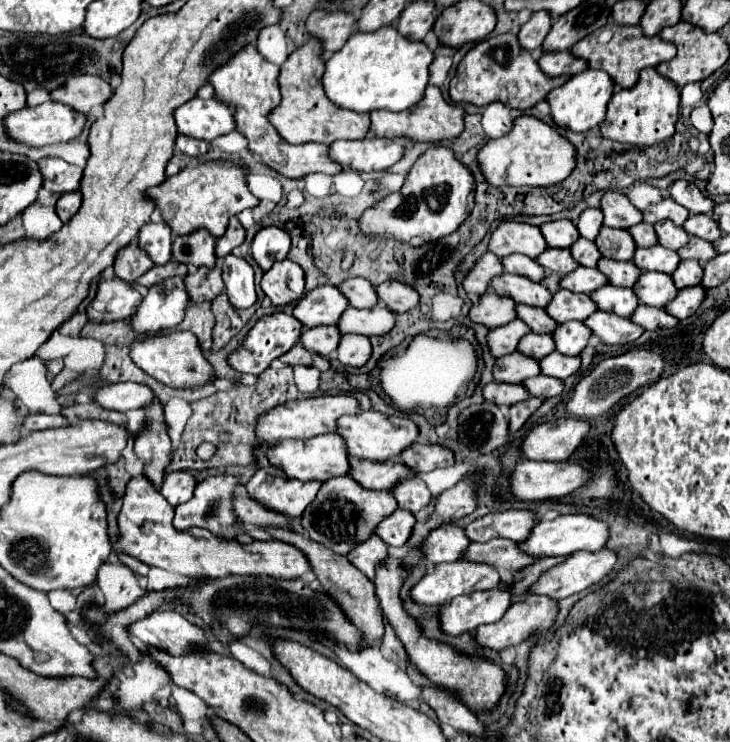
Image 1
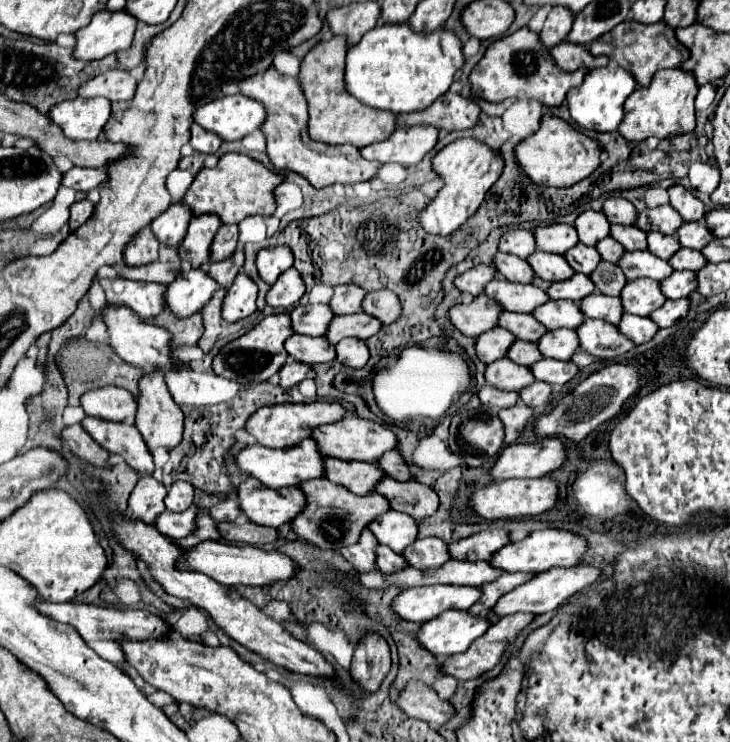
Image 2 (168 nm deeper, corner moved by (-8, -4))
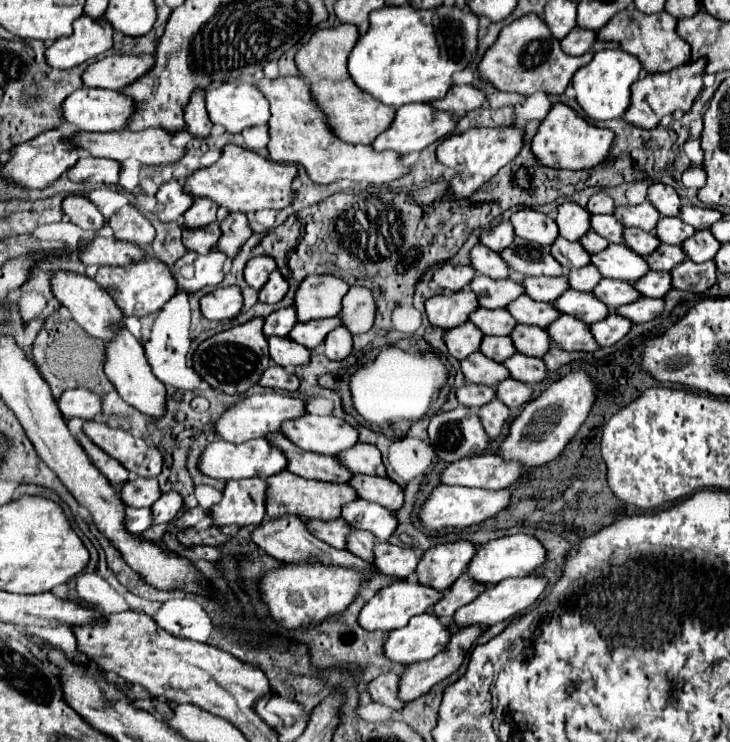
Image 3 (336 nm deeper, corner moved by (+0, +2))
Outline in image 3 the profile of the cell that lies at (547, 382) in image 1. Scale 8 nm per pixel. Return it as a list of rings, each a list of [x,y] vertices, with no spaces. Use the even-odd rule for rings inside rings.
[[[508,378],[504,382],[500,382],[496,386],[496,392],[498,392],[498,398],[510,406],[512,410],[514,408],[520,408],[522,404],[530,402],[532,398],[532,386],[530,384],[524,384],[524,382],[518,382],[514,378]]]

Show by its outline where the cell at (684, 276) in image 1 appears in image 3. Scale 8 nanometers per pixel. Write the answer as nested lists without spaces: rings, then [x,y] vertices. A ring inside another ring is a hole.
[[[650,270],[634,286],[646,298],[664,298],[672,290],[672,276],[670,276],[670,272]]]

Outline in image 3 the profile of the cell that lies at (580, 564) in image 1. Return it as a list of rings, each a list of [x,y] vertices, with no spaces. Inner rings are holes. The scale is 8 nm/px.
[[[528,576],[528,578],[520,578],[520,580],[502,580],[500,584],[492,586],[492,588],[486,588],[480,598],[472,600],[468,606],[462,606],[458,612],[456,612],[456,622],[458,626],[470,626],[470,624],[482,624],[482,626],[492,626],[496,622],[502,622],[514,614],[520,614],[524,612],[526,608],[530,608],[538,598],[540,594],[546,590],[548,586],[548,578],[546,576]]]

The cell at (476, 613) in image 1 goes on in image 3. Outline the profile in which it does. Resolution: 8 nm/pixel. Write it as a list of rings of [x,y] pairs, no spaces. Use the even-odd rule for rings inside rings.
[[[432,612],[414,616],[408,626],[392,630],[384,644],[384,654],[400,664],[428,660],[442,652],[450,640],[450,630]]]

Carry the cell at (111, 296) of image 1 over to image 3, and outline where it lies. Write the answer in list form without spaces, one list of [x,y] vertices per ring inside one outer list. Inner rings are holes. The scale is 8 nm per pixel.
[[[150,252],[150,258],[132,264],[132,268],[108,268],[102,266],[94,278],[110,296],[114,296],[116,304],[120,304],[122,312],[126,316],[148,316],[152,312],[158,312],[174,294],[176,294],[176,282],[172,280],[172,272],[166,264],[156,260],[156,256]]]

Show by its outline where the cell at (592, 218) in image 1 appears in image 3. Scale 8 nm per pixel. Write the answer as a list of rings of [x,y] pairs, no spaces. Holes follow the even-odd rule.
[[[574,202],[558,206],[556,224],[566,240],[580,240],[590,230],[590,212]]]

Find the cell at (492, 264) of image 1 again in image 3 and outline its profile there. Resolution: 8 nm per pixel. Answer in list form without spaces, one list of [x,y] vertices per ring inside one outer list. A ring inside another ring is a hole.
[[[444,264],[434,272],[434,282],[444,290],[456,292],[456,290],[464,290],[474,276],[476,276],[476,270],[472,266]]]

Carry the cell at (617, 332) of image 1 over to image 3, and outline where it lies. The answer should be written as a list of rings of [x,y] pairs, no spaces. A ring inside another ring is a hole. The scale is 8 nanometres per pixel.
[[[562,314],[556,324],[550,324],[546,328],[554,340],[554,344],[560,344],[564,350],[584,350],[584,352],[594,352],[600,348],[596,338],[590,332],[590,326],[584,324],[582,320],[576,320],[576,316]]]

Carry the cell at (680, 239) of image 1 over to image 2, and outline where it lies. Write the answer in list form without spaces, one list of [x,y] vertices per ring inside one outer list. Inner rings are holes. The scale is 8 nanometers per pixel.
[[[648,232],[648,252],[662,260],[670,260],[678,252],[680,244],[676,236],[666,236],[660,232]]]

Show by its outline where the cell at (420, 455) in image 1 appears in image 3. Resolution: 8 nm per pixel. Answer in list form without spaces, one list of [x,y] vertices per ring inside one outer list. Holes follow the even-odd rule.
[[[358,442],[348,452],[342,452],[340,462],[350,468],[354,474],[374,474],[374,476],[386,476],[386,466],[382,462],[382,454],[378,446],[368,442]]]

